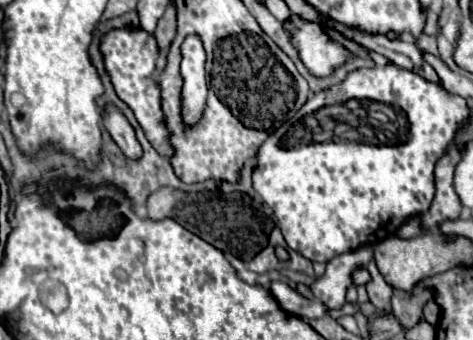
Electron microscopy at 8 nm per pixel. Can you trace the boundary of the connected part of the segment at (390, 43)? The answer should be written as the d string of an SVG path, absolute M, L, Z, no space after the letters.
M324 20L324 24L338 28L346 38L352 38L352 40L356 40L358 44L364 44L364 46L368 46L370 50L374 50L374 52L378 52L378 54L390 58L390 60L392 60L394 64L398 64L400 68L412 70L412 72L420 74L422 78L426 78L426 80L430 80L430 82L442 86L442 80L440 80L440 76L436 74L436 70L434 70L430 64L426 64L426 62L422 60L422 54L418 52L418 46L412 44L410 40L390 40L390 38L386 38L386 36L380 36L380 34L370 36L370 34L360 32L360 30L352 30L352 28L340 26L340 24L336 24L336 22L326 22L326 20Z

